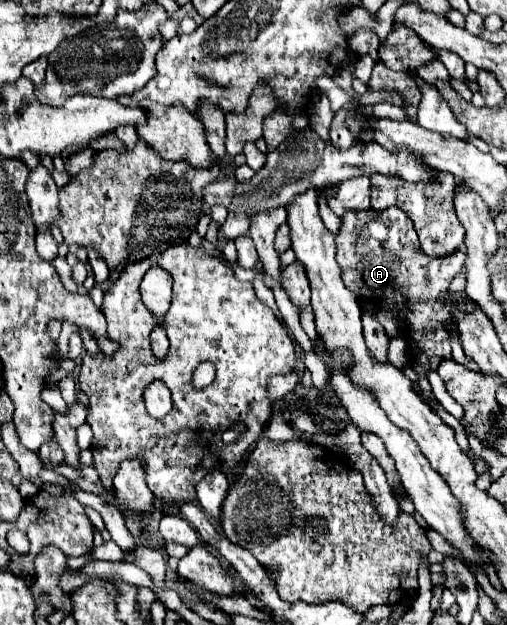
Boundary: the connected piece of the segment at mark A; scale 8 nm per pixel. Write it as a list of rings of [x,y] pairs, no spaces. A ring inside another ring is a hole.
[[[361,210],[341,216],[337,262],[343,270],[345,286],[359,298],[361,304],[387,304],[399,312],[403,338],[411,348],[409,366],[417,372],[417,376],[427,376],[427,372],[437,370],[441,360],[453,360],[449,344],[449,328],[457,330],[457,324],[451,318],[453,310],[455,306],[473,306],[465,292],[445,298],[453,278],[465,264],[463,250],[455,250],[443,258],[431,258],[421,250],[415,226],[403,210]]]

